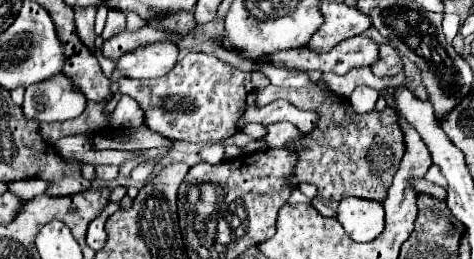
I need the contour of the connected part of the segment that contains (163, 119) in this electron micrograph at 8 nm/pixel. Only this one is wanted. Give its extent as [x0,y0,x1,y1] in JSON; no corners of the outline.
[119,53,317,145]

